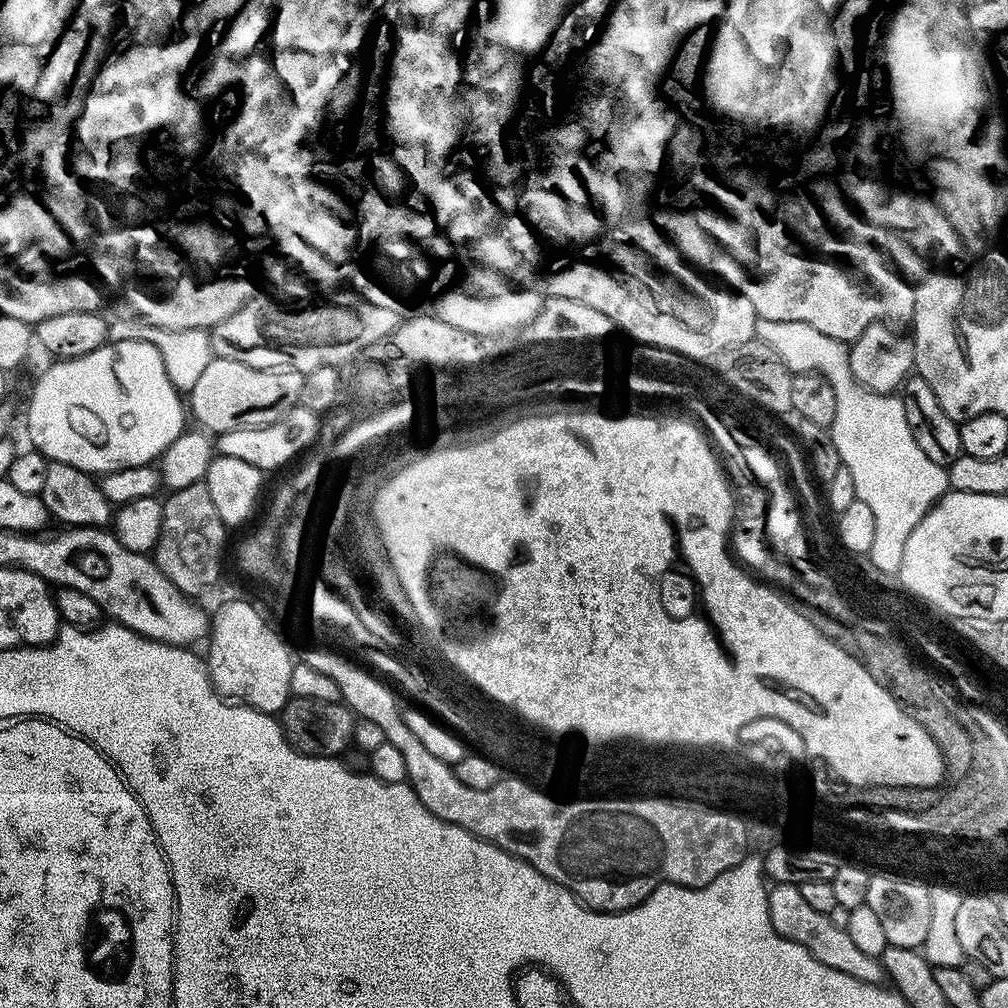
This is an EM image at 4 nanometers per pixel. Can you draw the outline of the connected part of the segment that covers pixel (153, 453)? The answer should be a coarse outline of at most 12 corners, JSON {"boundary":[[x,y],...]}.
{"boundary":[[142,338],[57,359],[31,447],[89,474],[159,461],[186,404]]}

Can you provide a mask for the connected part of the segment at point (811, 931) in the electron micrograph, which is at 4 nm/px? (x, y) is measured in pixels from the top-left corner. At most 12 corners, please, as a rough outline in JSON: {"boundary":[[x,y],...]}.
{"boundary":[[773,883],[774,930],[822,966],[867,984],[885,979],[879,959],[814,910],[797,885]]}

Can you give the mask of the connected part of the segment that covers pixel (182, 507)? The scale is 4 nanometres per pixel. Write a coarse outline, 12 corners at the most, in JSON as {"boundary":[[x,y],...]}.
{"boundary":[[199,482],[167,493],[154,549],[183,596],[220,580],[229,529]]}

